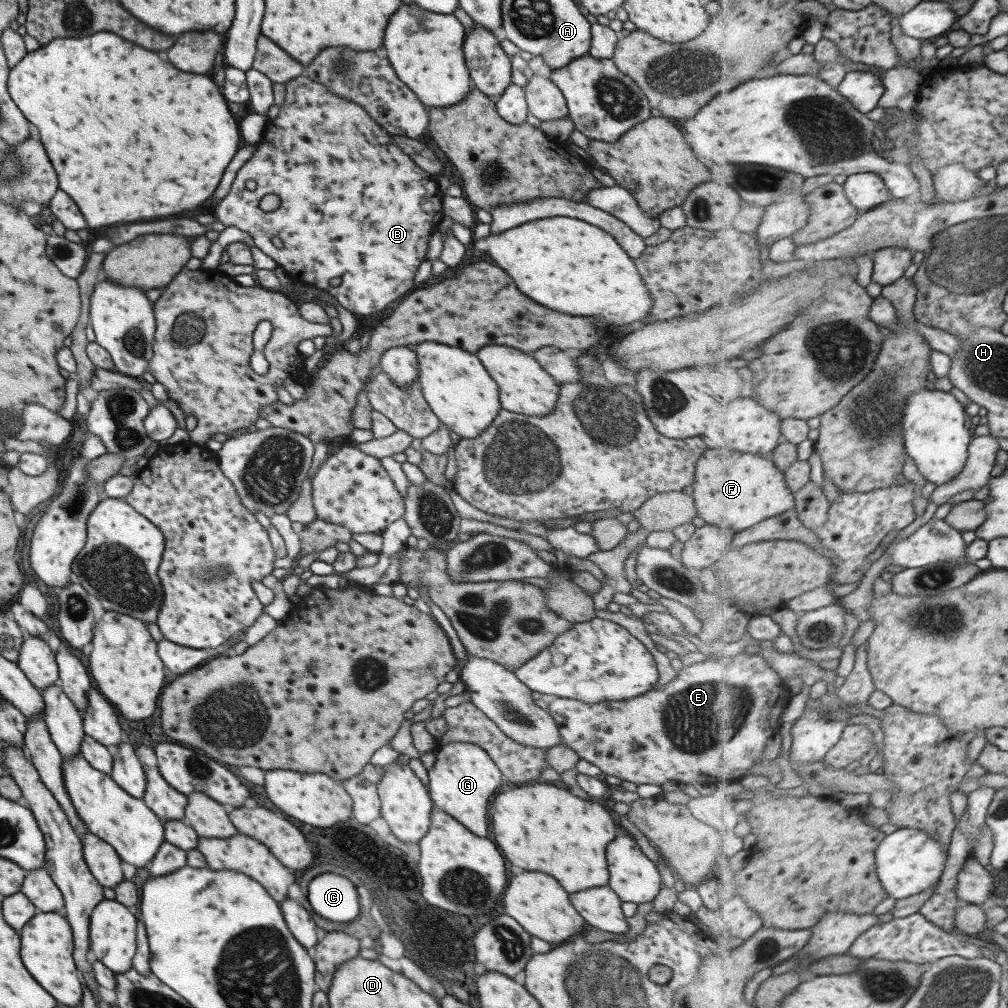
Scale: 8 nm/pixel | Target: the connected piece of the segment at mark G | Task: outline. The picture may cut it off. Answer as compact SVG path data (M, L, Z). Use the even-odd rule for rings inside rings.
M449 743L433 748L435 761L426 770L428 795L432 803L445 814L460 822L475 836L487 836L487 806L503 777L491 757L473 743Z

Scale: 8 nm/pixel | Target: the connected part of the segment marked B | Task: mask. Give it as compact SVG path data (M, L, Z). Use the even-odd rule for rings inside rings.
M296 76L284 85L285 98L279 106L277 117L267 119L262 139L256 145L256 149L248 158L242 158L242 163L234 169L230 189L214 207L214 218L225 227L235 226L235 228L247 232L251 236L255 248L259 248L265 256L269 256L273 262L276 262L276 266L283 268L292 282L318 287L319 290L333 296L337 303L351 314L368 315L379 312L387 304L393 302L397 296L401 296L411 288L413 274L415 274L417 266L425 260L428 238L444 217L442 194L438 189L436 176L417 167L411 158L394 145L388 132L371 120L371 117L359 105L333 95L323 84L319 84L307 76ZM247 182L253 182L255 188L248 190ZM265 194L275 194L279 197L279 205L273 211L264 212L259 209L259 200Z

